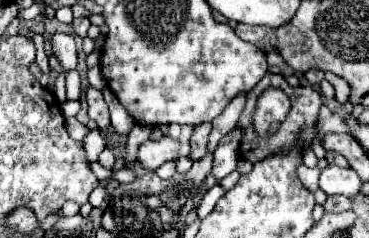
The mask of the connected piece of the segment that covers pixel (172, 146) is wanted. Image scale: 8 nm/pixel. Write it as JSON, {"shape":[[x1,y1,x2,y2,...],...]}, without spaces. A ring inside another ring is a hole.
{"shape":[[168,136,160,138,160,140,148,140,144,144,140,144,138,148,138,156,136,160,146,168,146,170,156,170,160,168,164,162,168,160,176,160,178,158,178,140,172,140]]}

